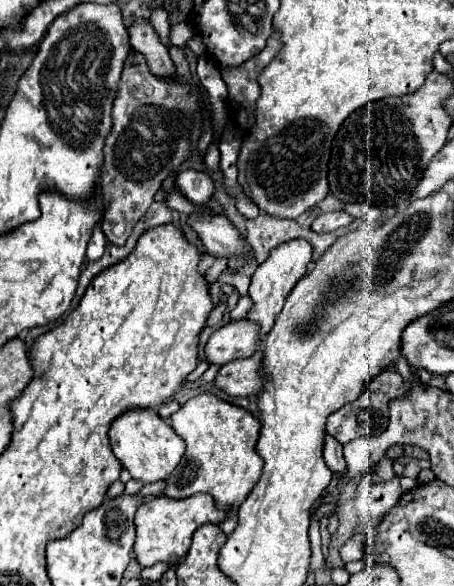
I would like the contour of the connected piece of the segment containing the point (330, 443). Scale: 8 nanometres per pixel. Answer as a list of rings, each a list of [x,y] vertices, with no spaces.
[[[325,434],[325,446],[323,446],[323,458],[325,464],[331,468],[331,472],[345,472],[345,458],[343,458],[343,446],[329,434]]]

